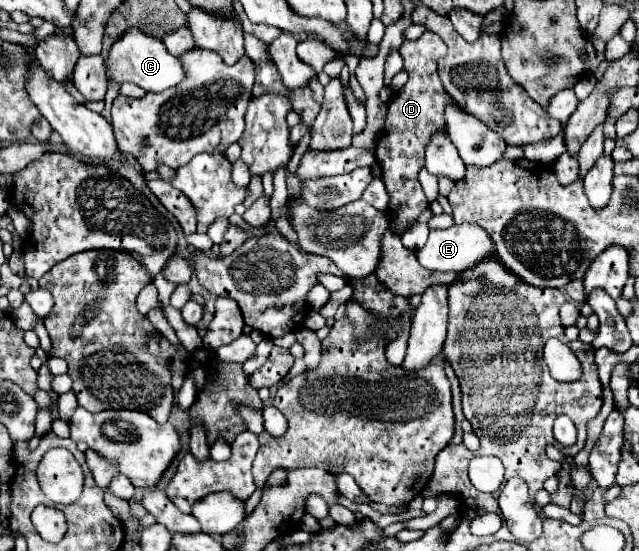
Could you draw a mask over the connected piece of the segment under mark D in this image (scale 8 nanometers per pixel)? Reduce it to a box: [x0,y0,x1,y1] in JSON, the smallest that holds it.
[375,31,451,225]

